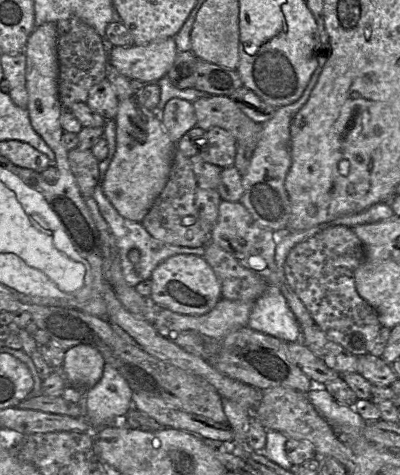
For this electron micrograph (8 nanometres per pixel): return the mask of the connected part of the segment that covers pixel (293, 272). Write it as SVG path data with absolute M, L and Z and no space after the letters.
M338 225L327 227L314 236L296 244L290 250L284 264L286 283L309 311L315 324L324 331L328 339L358 357L370 352L373 341L382 327L374 308L361 298L356 290L355 271L364 258L363 244L353 230Z

